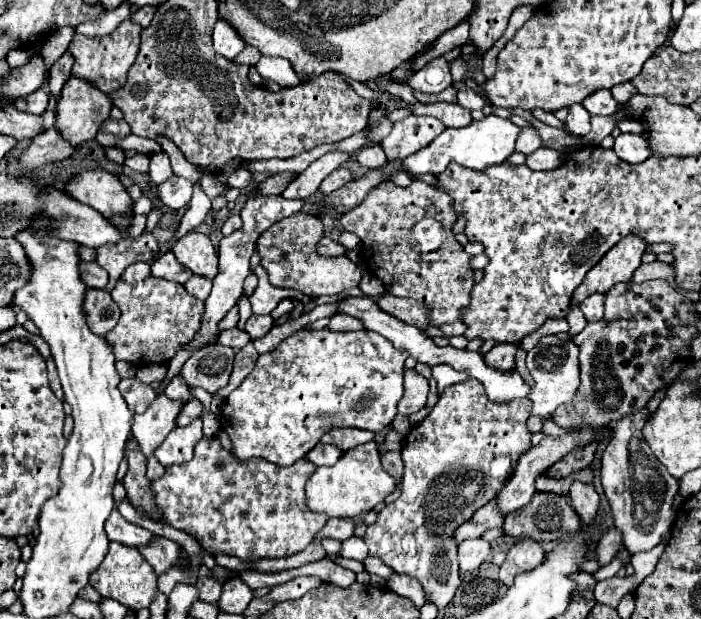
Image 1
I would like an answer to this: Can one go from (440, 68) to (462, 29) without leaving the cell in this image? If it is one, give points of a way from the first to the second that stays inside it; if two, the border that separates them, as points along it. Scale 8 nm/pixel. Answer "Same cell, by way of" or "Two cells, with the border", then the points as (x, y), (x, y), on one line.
Two cells, with the border (413, 73), (424, 68), (434, 58), (442, 57), (450, 52), (450, 50), (460, 46)

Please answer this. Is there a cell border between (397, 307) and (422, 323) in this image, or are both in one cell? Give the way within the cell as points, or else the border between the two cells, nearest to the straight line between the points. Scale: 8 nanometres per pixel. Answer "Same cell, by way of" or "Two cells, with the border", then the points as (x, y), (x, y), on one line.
Same cell, by way of (408, 318)

